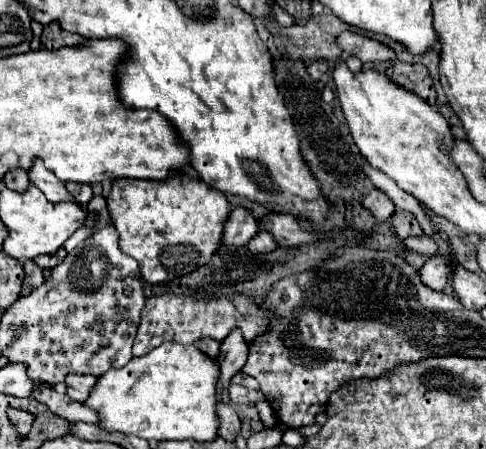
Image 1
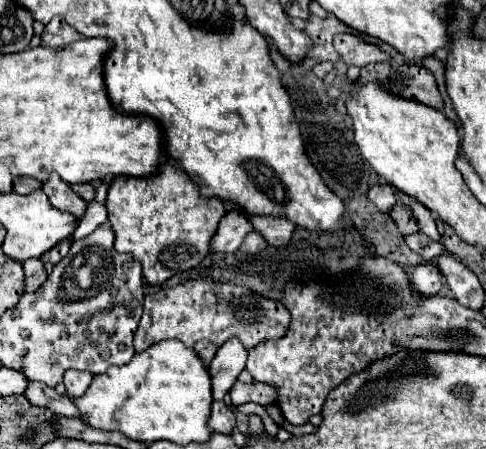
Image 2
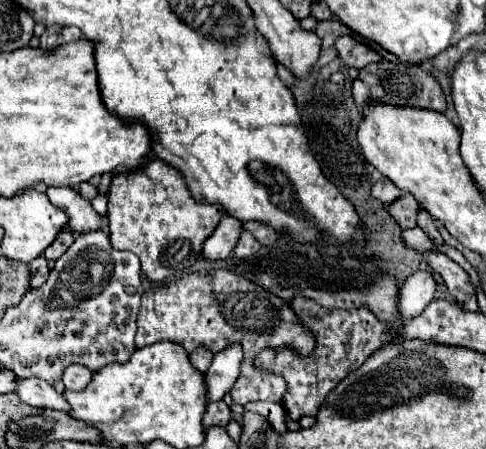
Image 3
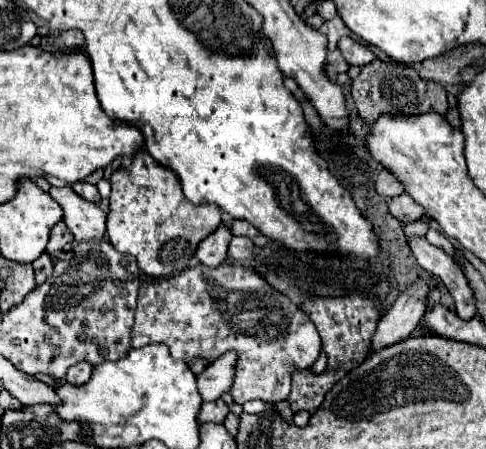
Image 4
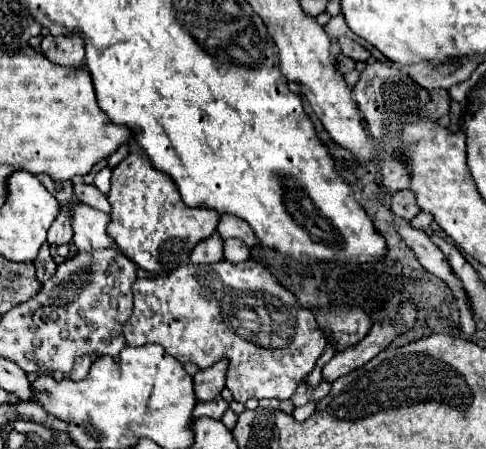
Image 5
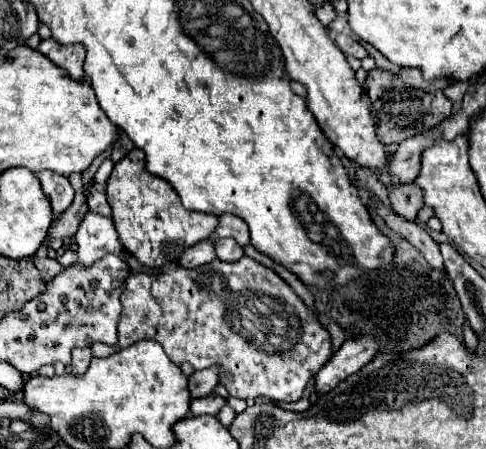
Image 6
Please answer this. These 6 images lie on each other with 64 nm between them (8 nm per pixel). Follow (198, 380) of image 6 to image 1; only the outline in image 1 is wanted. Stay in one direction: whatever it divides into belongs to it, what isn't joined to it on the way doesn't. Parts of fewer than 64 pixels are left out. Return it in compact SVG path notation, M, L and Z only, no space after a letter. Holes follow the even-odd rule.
M234 328L228 338L222 340L220 346L220 356L218 356L218 364L220 364L220 382L218 382L218 398L220 398L220 390L224 386L228 386L230 378L234 374L238 374L238 370L246 364L248 358L248 344L240 332L240 328Z

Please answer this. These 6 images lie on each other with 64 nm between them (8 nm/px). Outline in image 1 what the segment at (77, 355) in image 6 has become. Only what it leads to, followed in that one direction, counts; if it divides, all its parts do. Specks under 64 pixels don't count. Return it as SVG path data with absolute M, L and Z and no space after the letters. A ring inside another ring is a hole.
M68 374L66 376L66 386L68 386L68 396L72 400L84 402L88 398L88 394L92 392L94 384L96 384L96 376L84 376L84 374Z

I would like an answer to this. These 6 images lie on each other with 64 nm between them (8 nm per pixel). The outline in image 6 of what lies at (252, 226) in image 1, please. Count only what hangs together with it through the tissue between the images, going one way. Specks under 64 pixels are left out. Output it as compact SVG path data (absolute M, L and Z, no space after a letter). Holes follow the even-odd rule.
M204 240L194 244L192 248L188 248L182 258L180 258L180 266L182 268L196 268L202 264L210 264L216 258L216 250L212 248L212 240Z

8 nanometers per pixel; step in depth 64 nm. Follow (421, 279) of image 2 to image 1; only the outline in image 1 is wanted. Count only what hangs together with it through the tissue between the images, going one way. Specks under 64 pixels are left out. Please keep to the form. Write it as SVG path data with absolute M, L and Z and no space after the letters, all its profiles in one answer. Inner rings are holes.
M448 248L446 254L436 254L436 256L428 258L428 262L420 270L420 276L422 276L424 284L430 286L432 290L442 290L446 286L446 282L450 280L456 264L458 264L456 254L452 248Z

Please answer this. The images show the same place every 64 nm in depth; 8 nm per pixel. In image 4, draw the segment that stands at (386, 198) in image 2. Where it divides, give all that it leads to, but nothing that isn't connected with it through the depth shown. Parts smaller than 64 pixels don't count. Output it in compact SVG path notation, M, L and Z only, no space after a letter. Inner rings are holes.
M380 170L374 186L376 186L376 192L384 198L394 198L394 196L400 196L404 192L402 184L398 180L394 180L394 176L388 170Z

